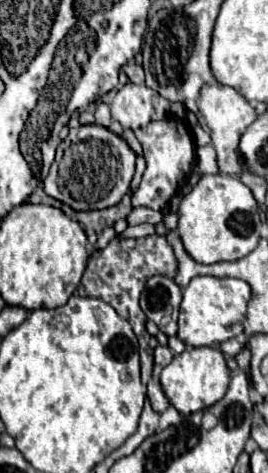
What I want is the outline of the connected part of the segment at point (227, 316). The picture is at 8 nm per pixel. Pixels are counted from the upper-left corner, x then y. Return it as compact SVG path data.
M194 277L184 289L180 303L180 331L178 337L186 345L214 347L242 333L242 319L246 317L252 289L242 279L218 279L218 277Z

